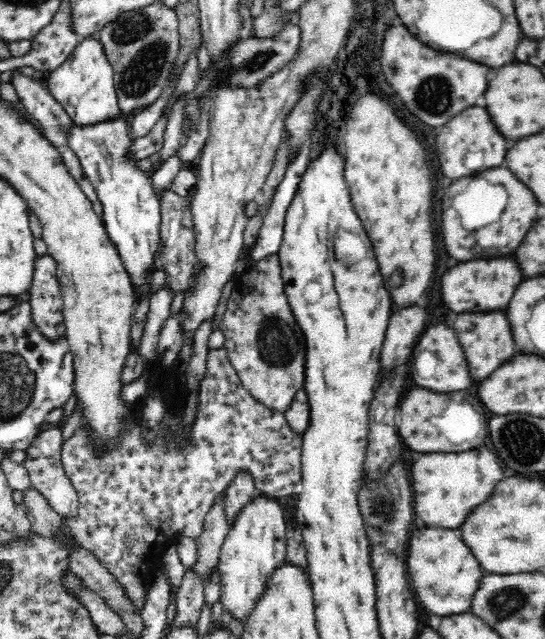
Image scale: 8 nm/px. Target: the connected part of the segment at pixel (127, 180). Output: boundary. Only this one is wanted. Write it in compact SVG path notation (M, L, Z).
M122 111L114 118L106 118L95 124L72 127L68 129L68 145L79 157L84 168L85 177L92 183L98 199L103 205L102 221L105 222L106 230L110 239L117 245L118 253L121 254L126 269L129 270L131 281L134 283L134 292L142 294L142 297L151 291L152 275L148 269L152 268L155 252L160 247L161 241L161 207L156 199L148 174L138 169L136 160L133 158L132 149L134 138L130 134L130 123Z

